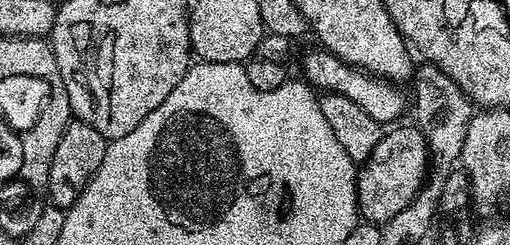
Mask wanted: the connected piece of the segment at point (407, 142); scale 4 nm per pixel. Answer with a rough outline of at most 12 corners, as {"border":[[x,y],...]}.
{"border":[[391,126],[358,171],[358,214],[392,221],[416,197],[430,153]]}

